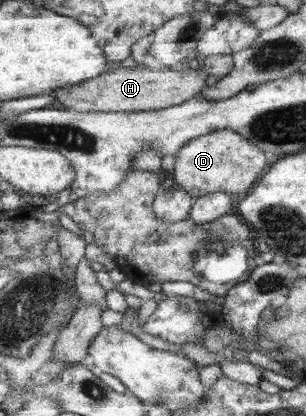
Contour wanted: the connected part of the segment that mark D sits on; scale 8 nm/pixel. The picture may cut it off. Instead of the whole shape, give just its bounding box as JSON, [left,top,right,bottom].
[174,130,267,199]

